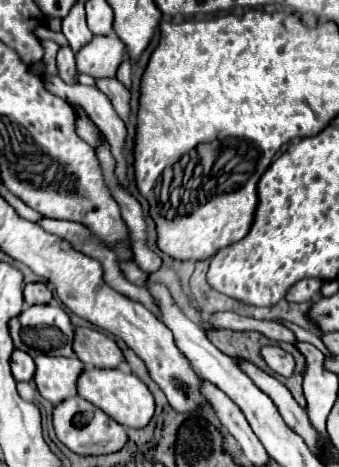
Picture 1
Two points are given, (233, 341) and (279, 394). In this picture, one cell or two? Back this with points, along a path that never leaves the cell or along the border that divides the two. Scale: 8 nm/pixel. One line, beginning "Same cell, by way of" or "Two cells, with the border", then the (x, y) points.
Two cells, with the border (236, 359), (249, 359), (252, 363), (258, 365), (261, 370), (271, 374)

